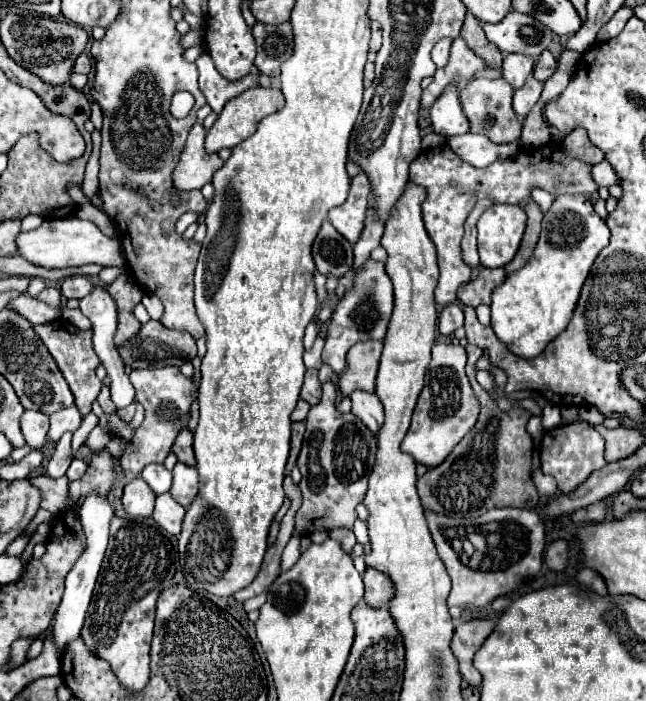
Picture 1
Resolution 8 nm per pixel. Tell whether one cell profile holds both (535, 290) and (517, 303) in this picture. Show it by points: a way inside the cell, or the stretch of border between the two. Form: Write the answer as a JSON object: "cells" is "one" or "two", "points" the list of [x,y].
{"cells":"one","points":[[523,295]]}

